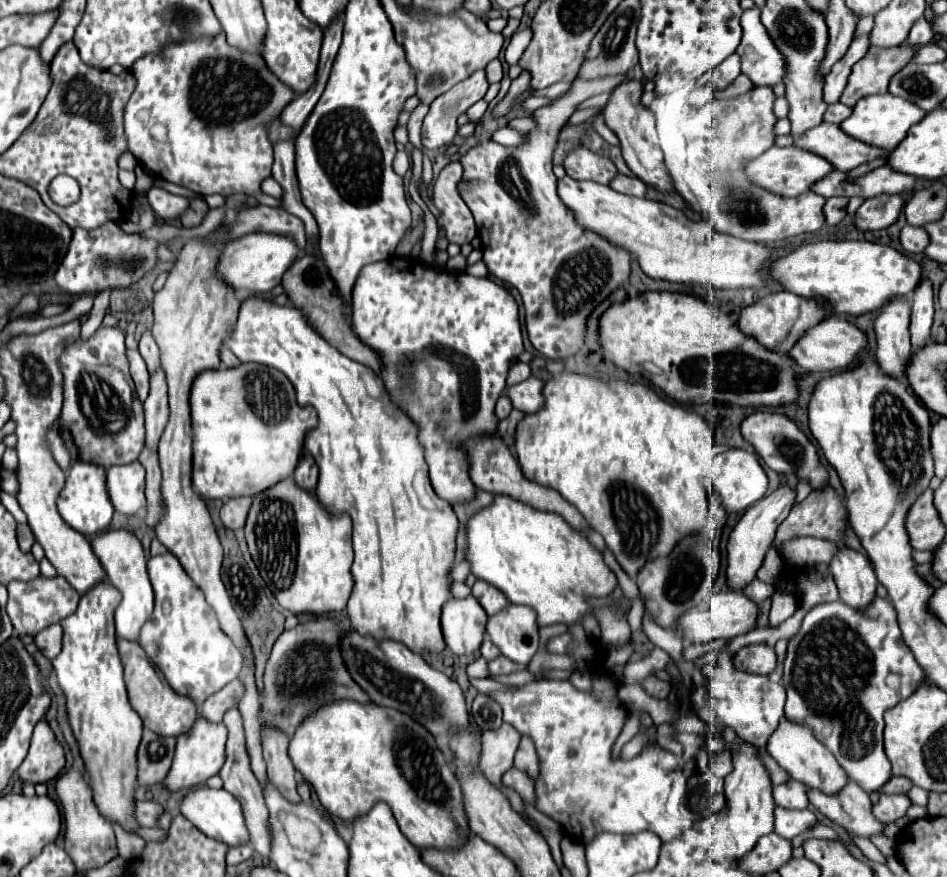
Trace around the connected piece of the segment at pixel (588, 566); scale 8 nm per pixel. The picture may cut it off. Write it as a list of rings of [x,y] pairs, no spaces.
[[[505,494],[493,496],[493,502],[489,506],[475,512],[467,520],[467,546],[463,560],[469,562],[471,574],[475,578],[499,588],[511,604],[523,604],[533,608],[537,612],[539,626],[549,626],[557,622],[579,622],[581,616],[589,614],[589,604],[585,602],[587,596],[603,598],[609,596],[617,586],[617,578],[603,562],[603,556],[591,546],[591,542],[585,536],[575,532],[559,514],[535,510],[533,506],[525,506],[523,502]]]

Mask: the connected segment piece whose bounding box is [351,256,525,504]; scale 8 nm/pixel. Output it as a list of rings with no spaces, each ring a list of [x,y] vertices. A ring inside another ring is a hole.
[[[391,256],[367,264],[361,270],[351,292],[351,310],[357,336],[383,356],[385,368],[381,378],[391,400],[409,414],[419,428],[419,440],[425,446],[425,460],[429,464],[429,478],[437,496],[451,504],[473,498],[475,486],[467,476],[467,464],[457,450],[457,442],[477,434],[495,434],[497,430],[493,412],[495,402],[505,388],[511,364],[525,350],[515,298],[489,278],[425,266],[413,256]]]

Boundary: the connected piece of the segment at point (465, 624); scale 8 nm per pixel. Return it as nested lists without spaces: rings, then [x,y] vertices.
[[[469,594],[467,598],[451,598],[443,606],[443,612],[441,612],[441,630],[445,632],[443,638],[445,638],[447,648],[451,652],[455,652],[457,656],[479,650],[479,646],[483,642],[483,634],[485,634],[485,624],[487,624],[487,614],[479,606],[479,602],[475,602],[473,594]]]

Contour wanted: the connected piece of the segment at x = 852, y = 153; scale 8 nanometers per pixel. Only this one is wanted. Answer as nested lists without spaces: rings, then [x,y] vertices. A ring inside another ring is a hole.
[[[827,122],[805,132],[803,136],[793,136],[793,140],[795,140],[795,146],[815,150],[815,154],[827,158],[841,172],[849,172],[877,158],[889,160],[889,154],[891,154],[887,150],[879,150],[877,146],[867,146],[865,142],[851,138],[849,134],[843,134],[839,126],[827,124]]]

